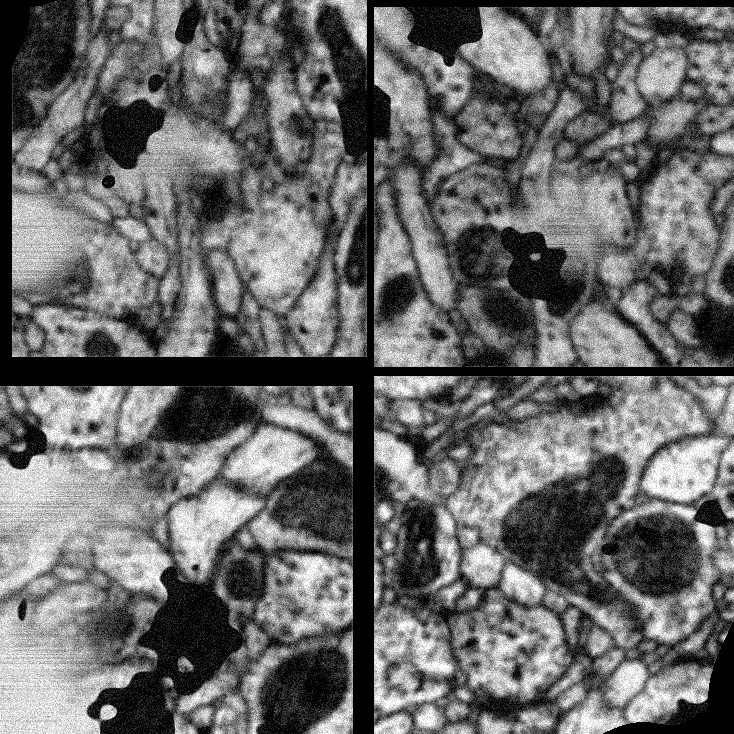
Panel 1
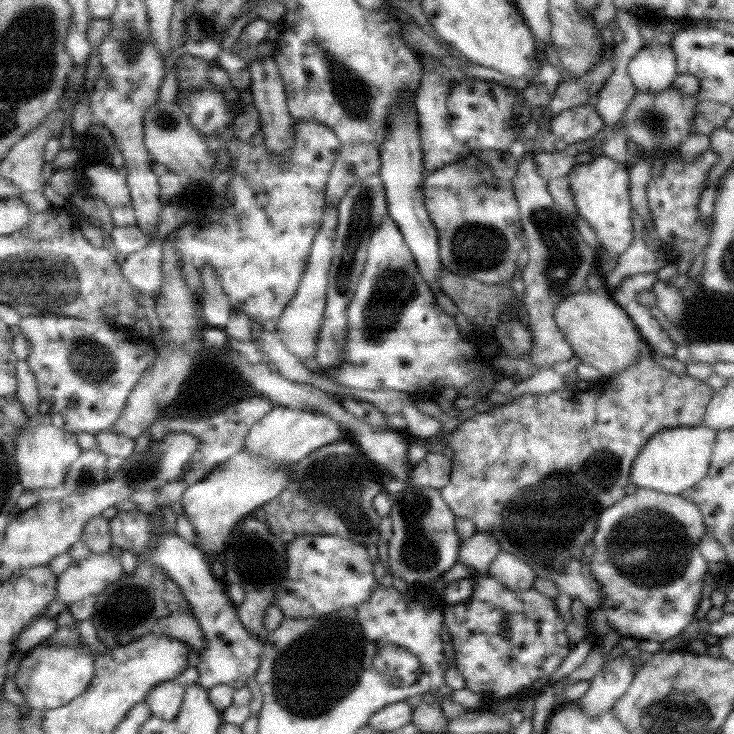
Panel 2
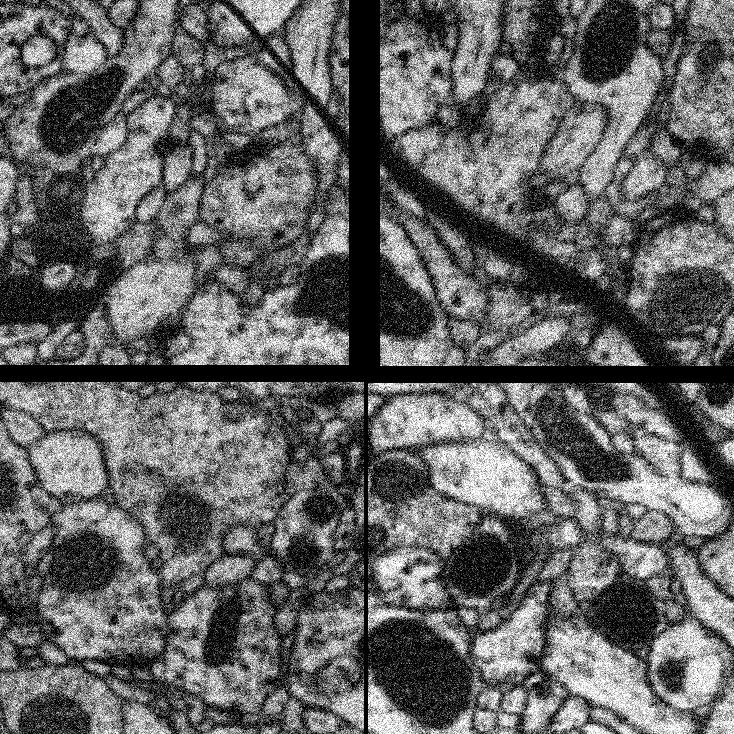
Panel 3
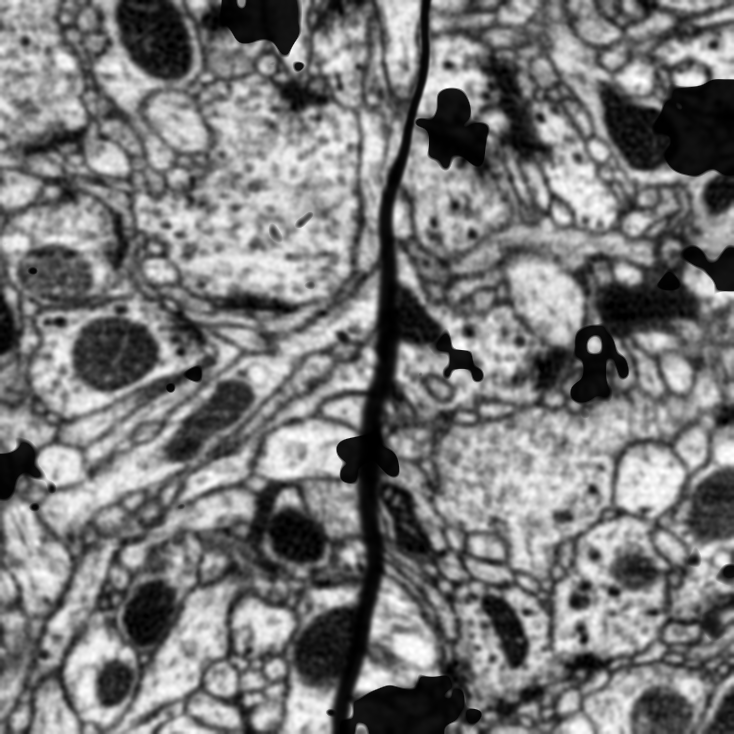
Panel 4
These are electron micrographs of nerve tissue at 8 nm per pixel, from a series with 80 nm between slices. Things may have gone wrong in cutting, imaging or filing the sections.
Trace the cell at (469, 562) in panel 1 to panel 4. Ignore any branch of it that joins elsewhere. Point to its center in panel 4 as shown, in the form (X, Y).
(489, 547)

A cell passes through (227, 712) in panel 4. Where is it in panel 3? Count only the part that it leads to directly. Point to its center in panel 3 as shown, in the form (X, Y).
(573, 713)

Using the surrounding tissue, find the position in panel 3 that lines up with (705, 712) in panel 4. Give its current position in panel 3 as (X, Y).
(7, 716)

